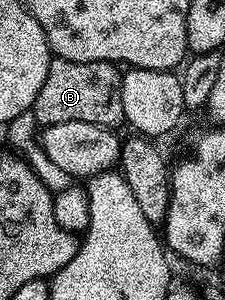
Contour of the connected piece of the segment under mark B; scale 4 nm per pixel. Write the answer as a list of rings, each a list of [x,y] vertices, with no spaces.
[[[52,59],[49,74],[35,99],[33,117],[39,126],[57,122],[93,122],[102,128],[114,129],[122,125],[120,69],[112,61],[73,62],[72,60]]]

